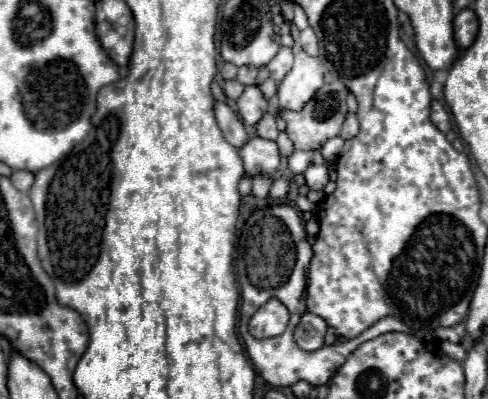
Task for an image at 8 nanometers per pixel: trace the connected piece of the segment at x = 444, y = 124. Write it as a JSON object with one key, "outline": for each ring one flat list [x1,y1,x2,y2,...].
{"outline":[[437,100,431,102,431,122,433,122,433,124,435,124,443,134,447,134,449,128,451,128,449,114,447,114,447,110,443,108,443,104,437,102]]}

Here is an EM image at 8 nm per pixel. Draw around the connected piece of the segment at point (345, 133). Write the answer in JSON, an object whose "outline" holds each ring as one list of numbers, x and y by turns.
{"outline":[[349,112,349,114,347,114,347,118,345,118,345,122,343,122,343,128,341,128,341,138,343,138,343,140,349,140,349,138,357,136,357,132,359,132,357,116]]}

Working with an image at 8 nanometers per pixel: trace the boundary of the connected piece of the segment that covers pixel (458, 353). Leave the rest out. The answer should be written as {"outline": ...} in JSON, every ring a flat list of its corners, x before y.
{"outline":[[441,342,441,350,443,350,447,356,451,356,453,360,457,360,457,362,463,362,463,360,465,360,465,356,467,356,467,350,465,350,465,346,463,346,463,344]]}

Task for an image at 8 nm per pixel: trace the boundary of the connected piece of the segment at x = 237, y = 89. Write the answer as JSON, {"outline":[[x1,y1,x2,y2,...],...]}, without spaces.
{"outline":[[227,80,223,90,225,90,225,94,227,94,227,102,229,102,229,104,233,104,233,102,243,94,245,86,243,86,241,82,237,82,237,80]]}

